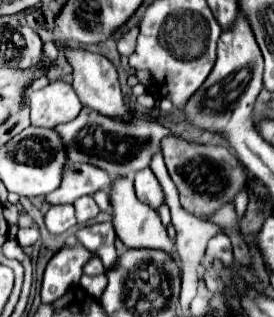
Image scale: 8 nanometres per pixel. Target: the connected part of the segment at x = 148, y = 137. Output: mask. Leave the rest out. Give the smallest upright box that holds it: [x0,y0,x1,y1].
[56,107,174,177]

